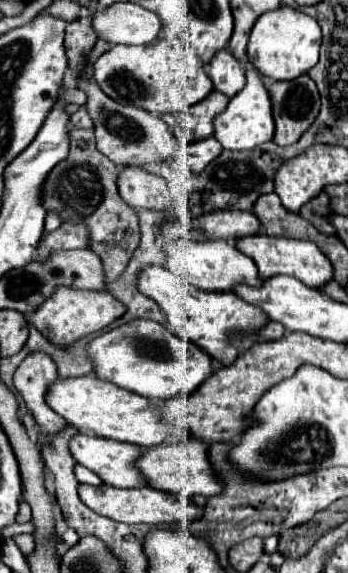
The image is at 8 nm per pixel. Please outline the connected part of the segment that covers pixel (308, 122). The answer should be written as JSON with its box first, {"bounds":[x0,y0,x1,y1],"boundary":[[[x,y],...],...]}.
{"bounds":[268,74,320,146],"boundary":[[[308,74],[294,82],[270,82],[268,92],[272,98],[278,146],[290,146],[314,124],[320,112],[320,94]]]}

